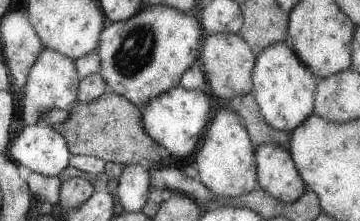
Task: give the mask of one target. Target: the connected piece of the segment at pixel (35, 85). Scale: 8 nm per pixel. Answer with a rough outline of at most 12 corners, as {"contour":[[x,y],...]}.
{"contour":[[41,53],[29,71],[23,121],[69,110],[78,93],[74,61]]}

